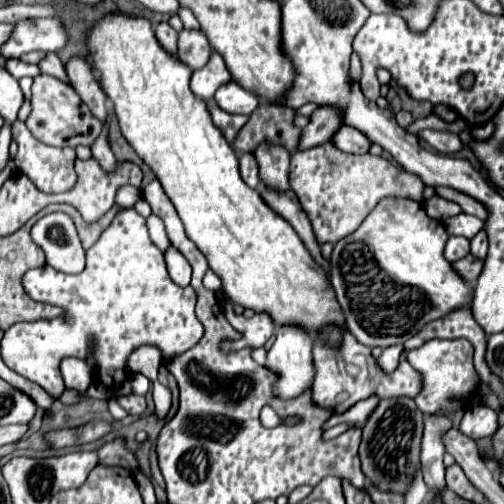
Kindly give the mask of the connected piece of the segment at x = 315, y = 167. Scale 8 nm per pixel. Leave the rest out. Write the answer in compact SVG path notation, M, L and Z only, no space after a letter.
M331 141L293 153L289 183L309 215L319 243L337 243L353 233L383 197L407 197L423 201L425 189L425 183L421 183L417 175L409 175L403 169L391 169L387 159L370 153L345 155L341 149L333 147Z

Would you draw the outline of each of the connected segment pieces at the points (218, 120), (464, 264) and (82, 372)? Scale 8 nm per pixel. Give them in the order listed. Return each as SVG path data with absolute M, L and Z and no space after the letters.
M209 103L209 113L213 117L213 123L221 129L221 133L225 135L227 141L233 141L233 137L237 135L237 131L249 121L247 115L231 115L231 113L225 113L217 105L213 105L213 103Z
M467 255L467 257L459 259L459 261L455 261L453 267L461 273L461 277L463 277L467 283L475 285L475 281L477 281L481 269L483 269L483 259L477 259L477 257L473 257L473 255Z
M65 357L61 361L61 373L65 379L65 389L77 391L77 393L85 393L89 389L89 365L77 357Z

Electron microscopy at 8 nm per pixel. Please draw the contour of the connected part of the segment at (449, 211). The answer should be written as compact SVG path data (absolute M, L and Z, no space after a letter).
M433 195L433 197L427 199L423 205L425 205L425 211L427 211L433 219L437 219L437 221L445 221L445 219L451 217L451 215L459 215L459 213L461 213L461 207L459 207L457 203L447 201L447 199L439 197L439 195Z

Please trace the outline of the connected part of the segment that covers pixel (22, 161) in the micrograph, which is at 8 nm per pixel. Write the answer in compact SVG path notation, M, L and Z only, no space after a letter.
M15 121L13 123L13 139L19 143L19 151L17 151L17 167L21 173L25 173L33 185L43 191L43 193L63 193L75 187L77 183L77 173L73 169L73 159L75 159L75 151L73 149L57 149L57 147L49 147L43 145L41 141L33 139L33 135L27 131L25 123Z

